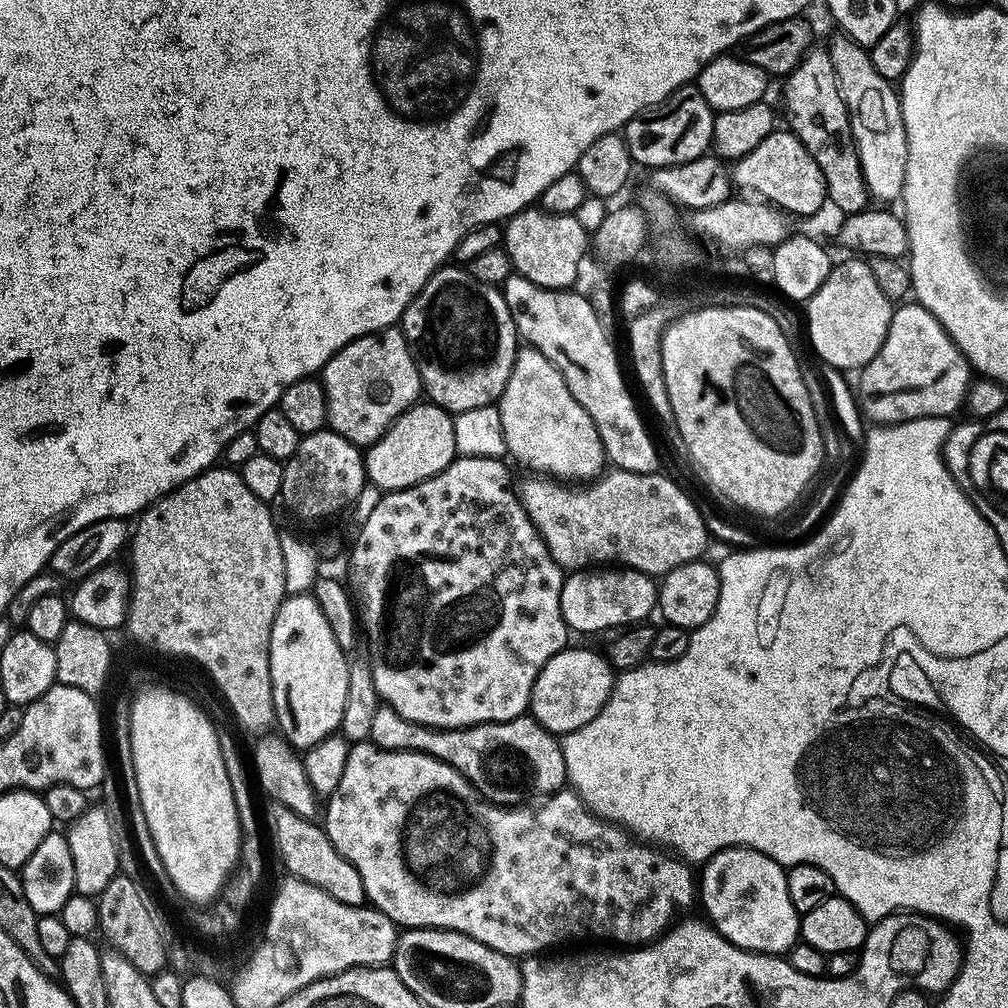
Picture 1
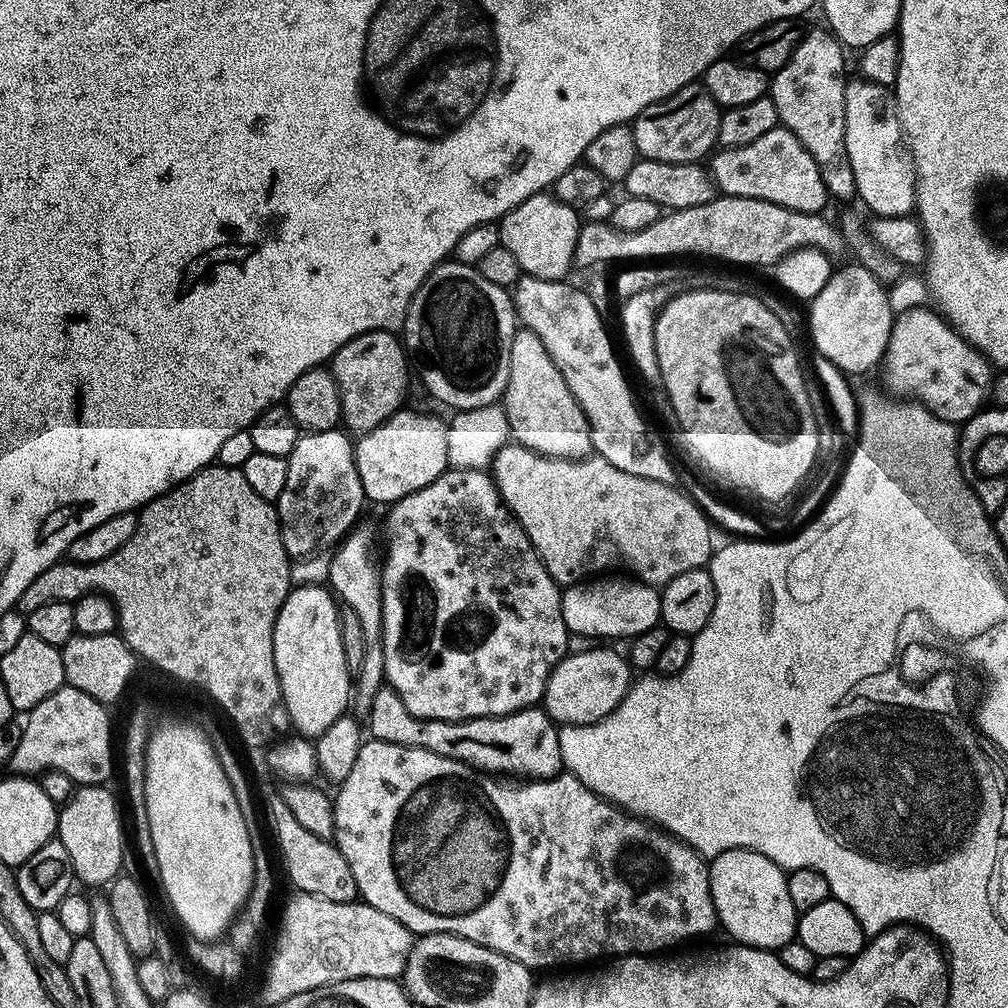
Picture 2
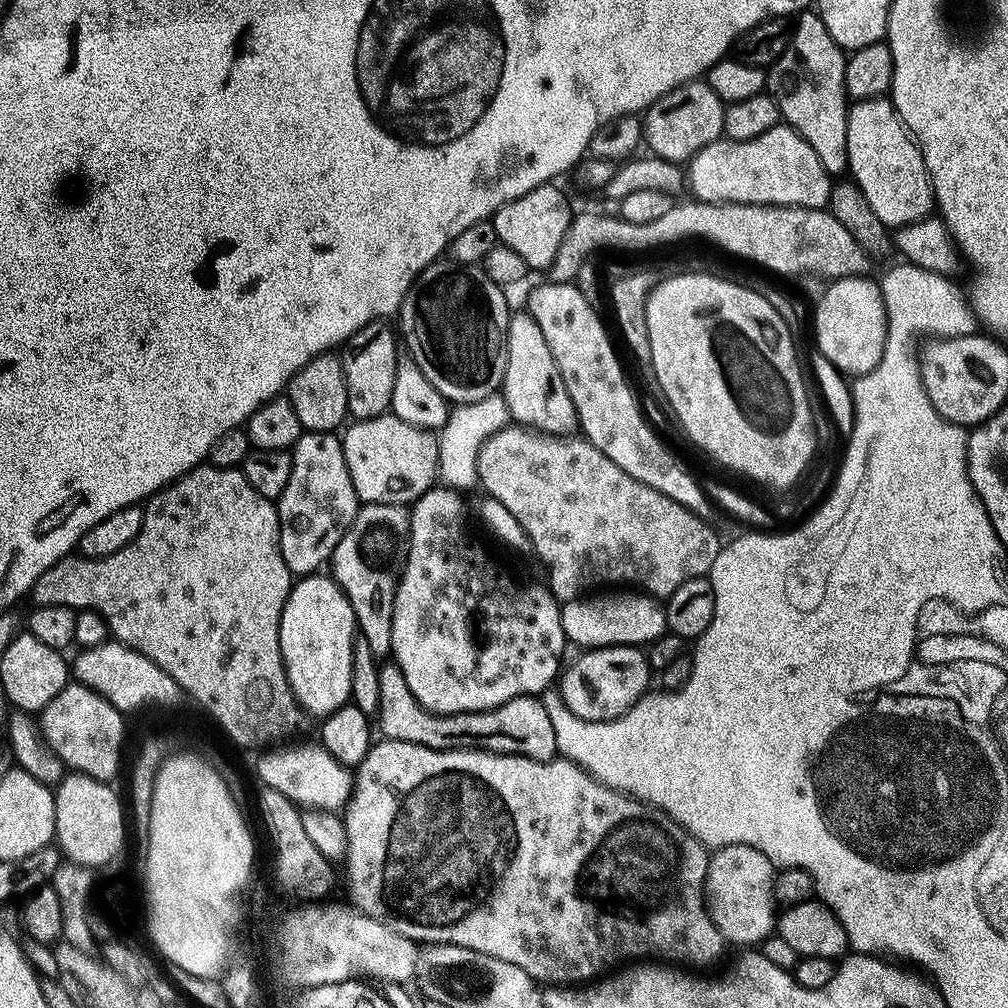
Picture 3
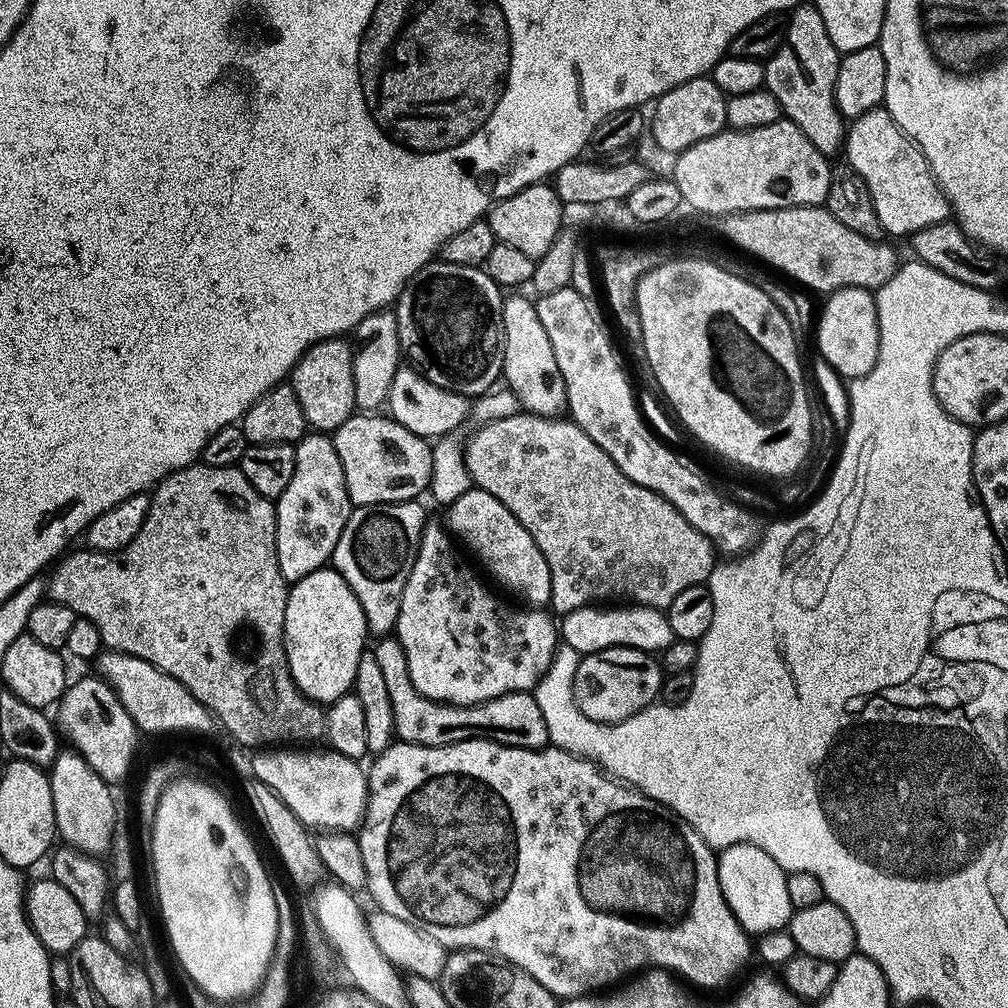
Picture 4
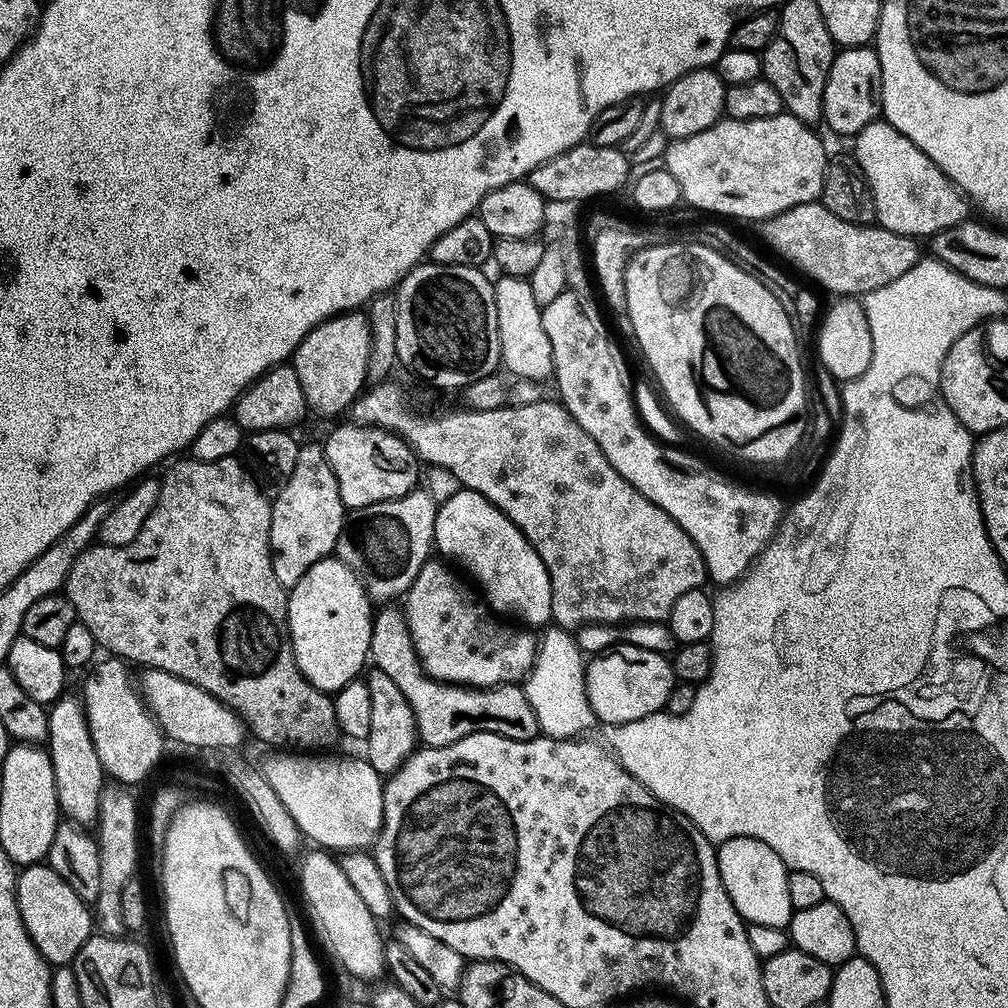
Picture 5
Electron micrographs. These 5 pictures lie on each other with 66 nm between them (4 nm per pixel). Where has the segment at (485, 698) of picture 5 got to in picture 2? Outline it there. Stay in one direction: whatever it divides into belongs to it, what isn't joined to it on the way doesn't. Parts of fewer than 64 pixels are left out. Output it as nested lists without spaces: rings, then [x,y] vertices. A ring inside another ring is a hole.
[[[385,686],[374,694],[374,702],[366,717],[366,728],[372,731],[369,732],[371,739],[394,742],[394,746],[425,748],[489,774],[551,780],[562,768],[560,733],[540,706],[520,708],[505,716],[483,716],[473,720],[423,720],[410,714],[410,710],[406,710],[406,702],[398,698],[393,688]]]

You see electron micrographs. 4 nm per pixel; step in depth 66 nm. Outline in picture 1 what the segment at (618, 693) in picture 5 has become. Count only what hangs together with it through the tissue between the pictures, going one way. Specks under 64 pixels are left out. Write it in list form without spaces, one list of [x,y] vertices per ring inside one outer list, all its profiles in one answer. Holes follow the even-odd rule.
[[[569,646],[563,652],[554,654],[542,666],[534,682],[530,714],[553,734],[567,734],[586,726],[606,706],[617,673],[608,663],[607,655],[591,652],[588,648]]]

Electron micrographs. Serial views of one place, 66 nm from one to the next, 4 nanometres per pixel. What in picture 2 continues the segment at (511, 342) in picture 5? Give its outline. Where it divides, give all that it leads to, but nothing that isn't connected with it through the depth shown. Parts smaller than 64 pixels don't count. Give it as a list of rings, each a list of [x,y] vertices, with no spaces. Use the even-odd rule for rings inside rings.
[[[521,327],[516,333],[510,350],[510,378],[502,397],[502,407],[508,419],[508,431],[511,439],[517,444],[532,448],[543,456],[557,456],[563,460],[582,460],[593,451],[592,427],[580,403],[574,398],[570,386],[566,386],[566,378],[558,370],[558,366],[550,358],[542,338],[529,328]]]

